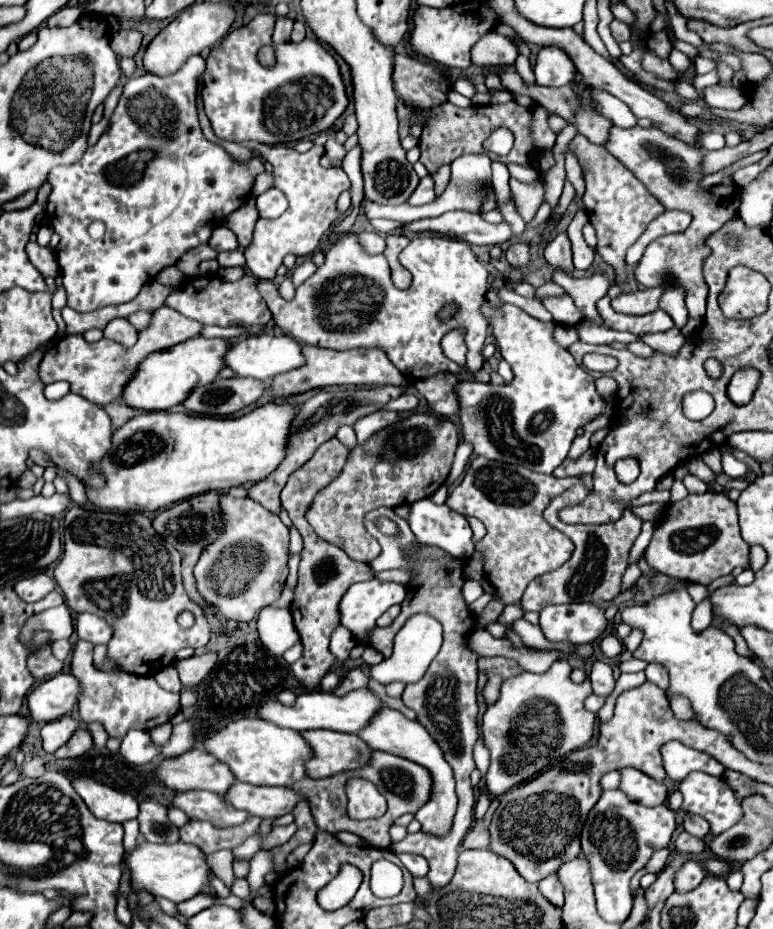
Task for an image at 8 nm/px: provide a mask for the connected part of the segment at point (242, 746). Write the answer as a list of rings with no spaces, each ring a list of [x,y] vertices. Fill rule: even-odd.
[[[238,718],[204,742],[208,754],[228,764],[236,780],[254,786],[292,786],[306,776],[304,760],[312,756],[310,746],[296,730],[278,728],[258,718]]]

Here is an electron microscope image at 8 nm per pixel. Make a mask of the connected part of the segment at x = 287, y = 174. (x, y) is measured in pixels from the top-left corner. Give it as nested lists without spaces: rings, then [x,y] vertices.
[[[286,144],[278,146],[258,146],[258,152],[264,160],[274,166],[274,184],[280,188],[288,198],[288,210],[274,220],[259,218],[257,221],[252,242],[244,248],[246,268],[260,280],[274,280],[278,266],[286,254],[294,256],[310,256],[322,236],[328,232],[334,220],[340,218],[336,212],[338,196],[350,188],[350,180],[342,168],[322,168],[320,158],[324,156],[322,146],[314,146],[306,154],[296,152]]]

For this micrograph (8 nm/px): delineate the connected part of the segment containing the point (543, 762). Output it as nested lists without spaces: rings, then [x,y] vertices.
[[[558,660],[544,674],[520,672],[502,682],[500,696],[484,712],[480,730],[484,746],[490,750],[486,790],[492,796],[524,784],[538,772],[552,766],[554,760],[578,750],[592,738],[596,714],[584,708],[586,696],[592,694],[590,680],[574,684],[570,680],[570,672],[572,666],[568,660]]]

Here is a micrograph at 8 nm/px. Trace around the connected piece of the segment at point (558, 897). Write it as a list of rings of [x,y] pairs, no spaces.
[[[552,874],[550,878],[544,878],[540,884],[538,884],[538,890],[542,892],[542,896],[556,908],[562,908],[564,904],[564,892],[562,892],[562,884],[558,882],[556,874]]]

